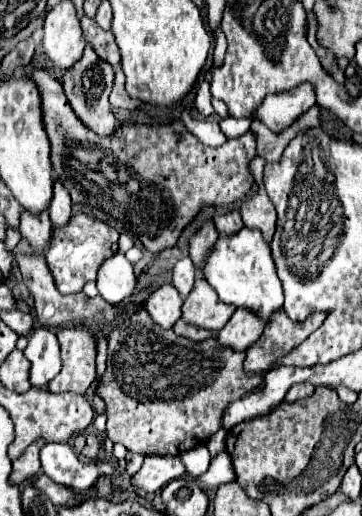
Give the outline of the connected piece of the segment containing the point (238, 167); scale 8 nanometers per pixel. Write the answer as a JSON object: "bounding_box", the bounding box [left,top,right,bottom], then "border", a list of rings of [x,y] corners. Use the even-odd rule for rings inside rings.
{"bounding_box":[30,68,254,252],"border":[[[40,68],[30,74],[42,92],[42,122],[52,148],[54,178],[70,192],[72,204],[102,208],[104,214],[136,236],[148,252],[172,248],[182,230],[206,206],[230,206],[244,198],[254,180],[248,170],[250,154],[242,152],[242,136],[224,146],[204,146],[188,128],[178,124],[118,126],[110,136],[98,136],[74,116],[62,84]]]}

